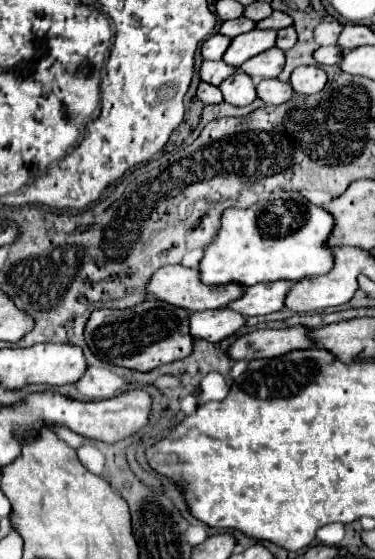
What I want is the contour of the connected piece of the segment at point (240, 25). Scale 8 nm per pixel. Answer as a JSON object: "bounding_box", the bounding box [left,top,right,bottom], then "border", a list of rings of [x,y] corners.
{"bounding_box":[219,16,257,38],"border":[[[239,16],[239,18],[235,18],[235,20],[227,20],[227,22],[223,22],[219,32],[225,34],[225,36],[235,38],[235,36],[239,36],[239,34],[243,34],[243,32],[251,32],[255,26],[257,26],[257,22],[247,20],[245,16]]]}

